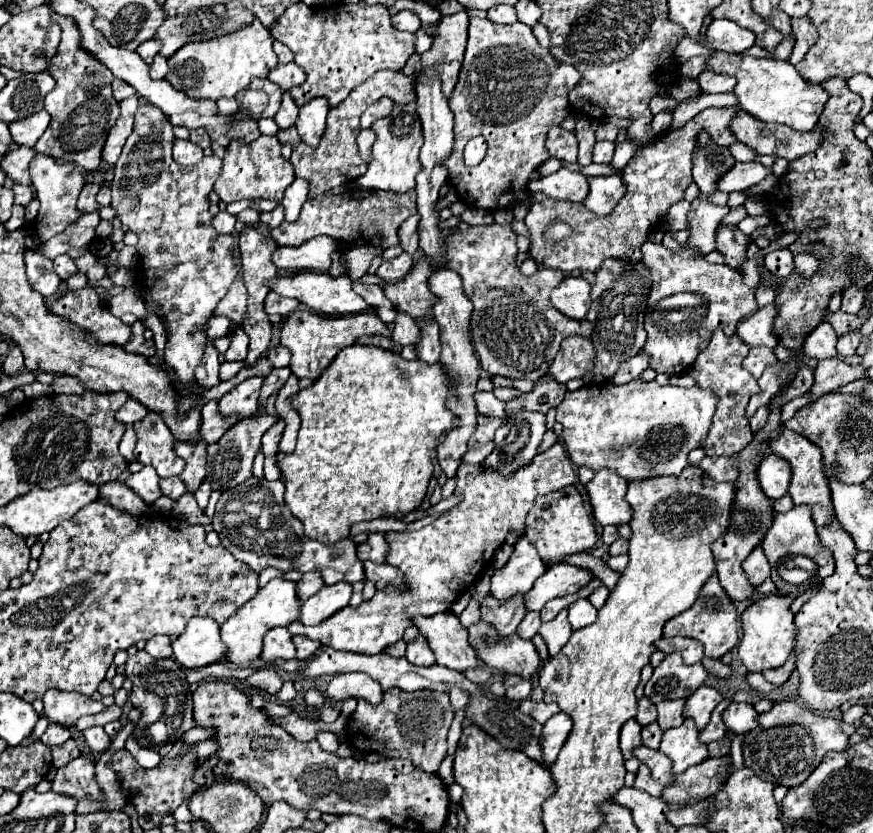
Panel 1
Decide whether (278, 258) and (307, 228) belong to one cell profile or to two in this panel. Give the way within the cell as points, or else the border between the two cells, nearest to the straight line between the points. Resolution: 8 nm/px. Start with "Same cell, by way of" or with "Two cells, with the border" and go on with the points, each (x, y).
Two cells, with the border (277, 246), (299, 246), (300, 244), (310, 241), (312, 238), (315, 238), (319, 235), (331, 236), (332, 238), (334, 238), (334, 240), (337, 241)

